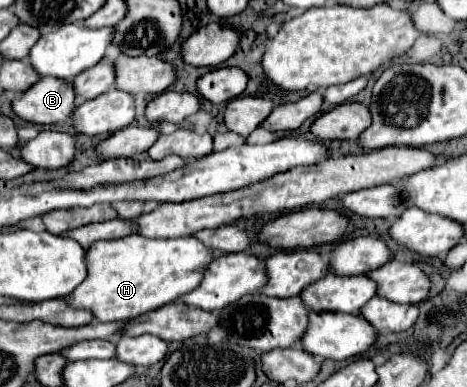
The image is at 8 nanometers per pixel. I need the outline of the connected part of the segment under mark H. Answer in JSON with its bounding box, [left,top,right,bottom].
[67,234,219,322]

